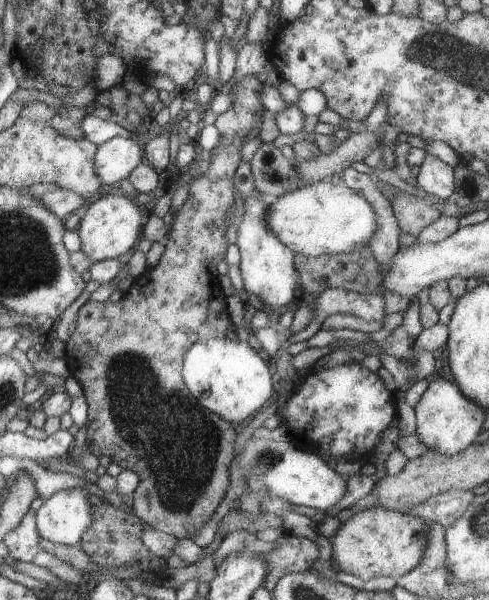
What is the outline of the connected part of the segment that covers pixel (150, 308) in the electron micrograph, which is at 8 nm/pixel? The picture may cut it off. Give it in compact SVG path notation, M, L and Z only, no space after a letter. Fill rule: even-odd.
M253 75L246 76L244 79L237 81L233 88L232 95L234 103L232 107L223 115L216 117L214 125L221 135L219 146L213 148L211 153L211 163L208 170L202 176L199 176L189 184L187 190L188 196L179 210L176 210L172 221L171 231L167 240L165 240L165 251L159 262L151 268L147 268L138 277L131 279L127 283L127 290L117 302L110 300L97 302L93 300L87 301L79 310L76 318L75 330L67 339L65 347L65 360L70 369L70 375L80 384L86 402L88 404L88 419L86 421L87 436L86 448L93 456L109 456L113 463L118 464L123 469L130 469L139 476L139 486L130 494L129 503L133 507L133 514L137 515L141 522L146 522L153 526L156 531L167 532L176 536L178 539L191 538L194 540L195 534L199 528L210 520L210 516L215 513L217 506L224 499L227 487L229 486L229 466L233 460L233 451L235 450L235 440L237 440L237 432L235 427L224 418L212 413L210 410L204 409L196 398L187 392L187 386L183 384L181 378L181 364L184 363L184 354L197 343L207 342L209 339L229 339L236 338L236 327L227 313L227 301L225 293L216 277L209 271L209 264L215 265L219 260L225 259L228 241L225 237L225 215L231 206L235 205L235 193L238 191L233 183L233 176L237 170L239 162L242 161L242 146L245 136L252 133L253 127L261 118L257 118L256 114L262 109L259 93L261 90L261 82Z

